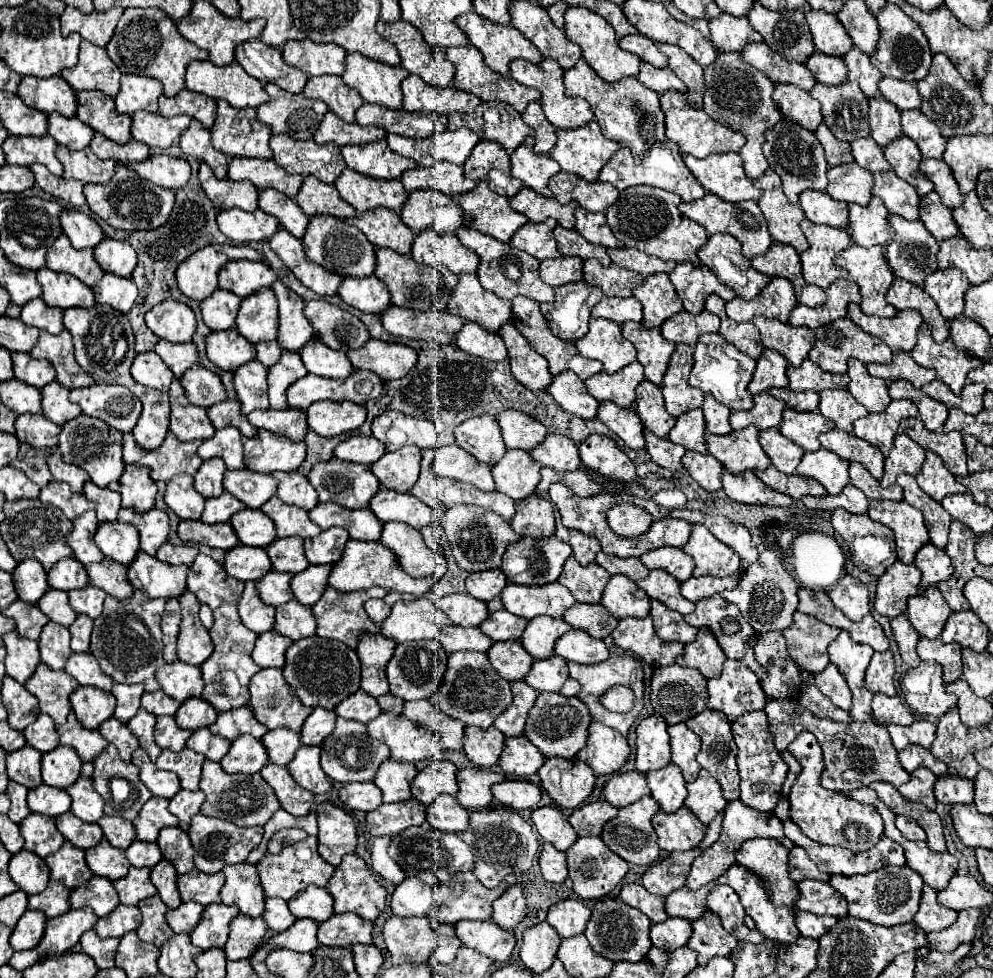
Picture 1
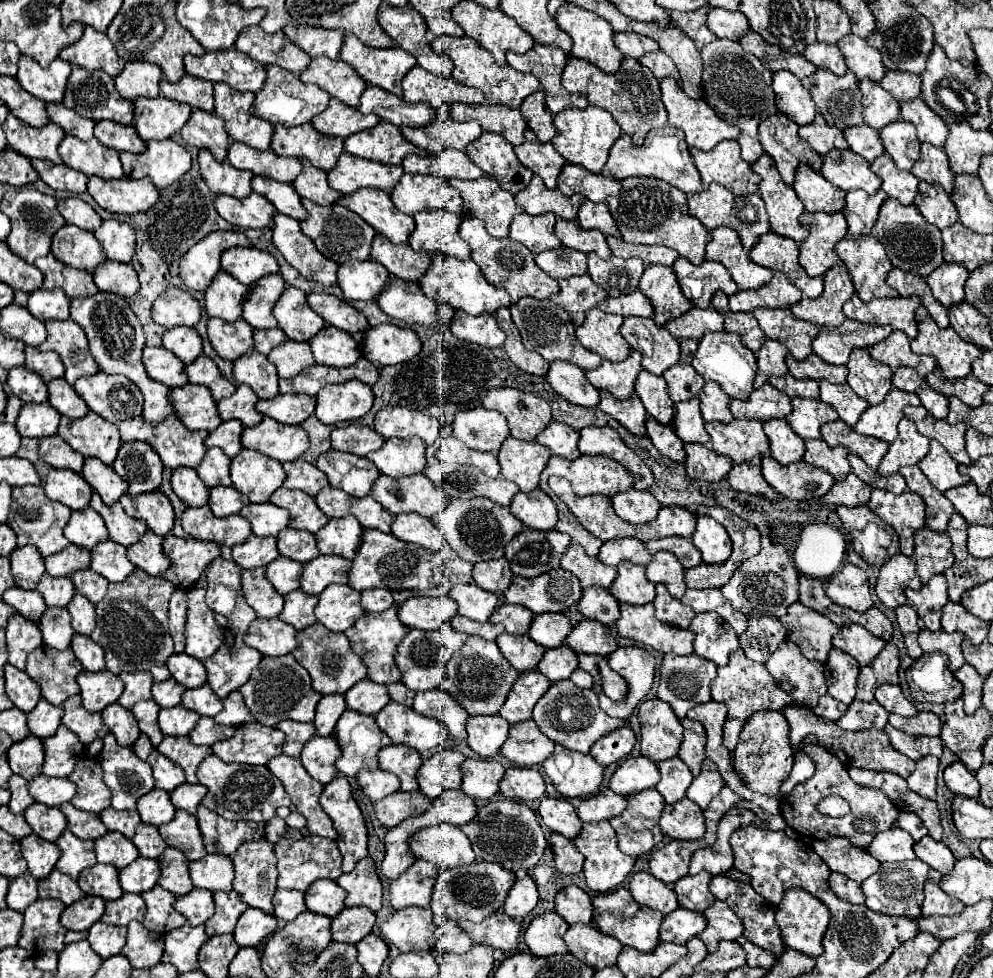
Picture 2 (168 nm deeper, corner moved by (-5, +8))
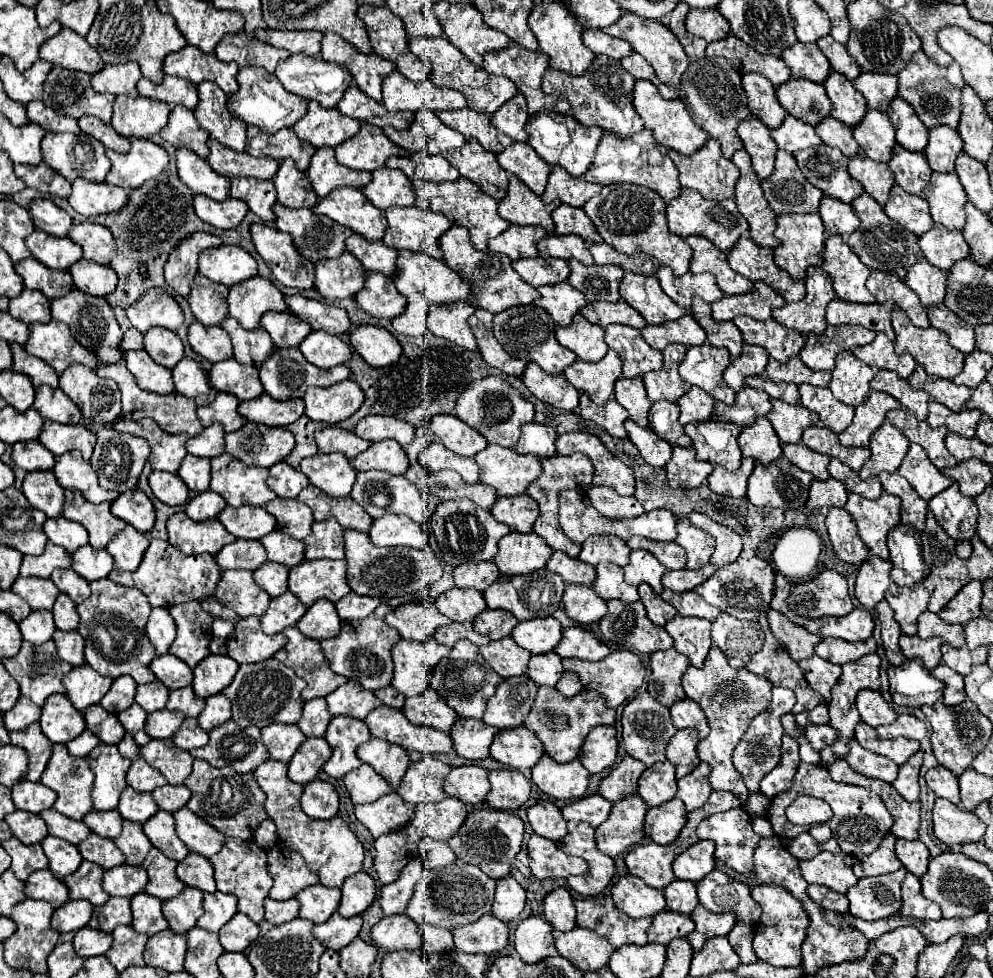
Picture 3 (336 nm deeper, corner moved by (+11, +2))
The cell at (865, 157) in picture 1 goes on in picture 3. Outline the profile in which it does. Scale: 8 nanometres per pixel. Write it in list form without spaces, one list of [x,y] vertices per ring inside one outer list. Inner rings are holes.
[[[832,116],[822,118],[814,128],[816,128],[816,134],[822,138],[822,142],[840,148],[848,158],[850,154],[856,154],[860,150],[858,142],[852,136],[852,128],[840,120],[834,120]]]

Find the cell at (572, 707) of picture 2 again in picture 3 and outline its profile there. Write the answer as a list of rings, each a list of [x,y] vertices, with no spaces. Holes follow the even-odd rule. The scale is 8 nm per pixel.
[[[542,686],[542,688],[538,688],[536,702],[534,702],[532,710],[528,712],[528,718],[524,720],[524,724],[536,732],[536,736],[544,744],[544,750],[556,762],[570,762],[578,756],[588,732],[594,726],[598,726],[598,724],[612,726],[614,720],[616,720],[616,710],[608,708],[604,694],[600,694],[596,690],[580,690],[576,696],[566,698],[556,688]]]

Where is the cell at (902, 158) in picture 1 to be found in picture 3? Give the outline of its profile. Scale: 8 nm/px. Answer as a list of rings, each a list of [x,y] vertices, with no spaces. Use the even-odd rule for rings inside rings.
[[[868,110],[860,124],[854,128],[854,138],[868,158],[876,162],[888,162],[894,150],[894,126],[886,112]]]

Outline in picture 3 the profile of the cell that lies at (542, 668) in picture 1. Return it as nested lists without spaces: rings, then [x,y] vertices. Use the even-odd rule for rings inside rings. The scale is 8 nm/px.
[[[546,652],[546,654],[532,654],[526,674],[538,684],[538,686],[556,686],[560,680],[564,668],[562,668],[562,658],[556,652]]]

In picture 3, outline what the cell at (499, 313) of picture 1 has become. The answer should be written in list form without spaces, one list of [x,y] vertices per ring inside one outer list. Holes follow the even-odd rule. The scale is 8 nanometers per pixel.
[[[400,250],[398,260],[396,260],[396,274],[394,274],[394,284],[402,296],[406,296],[408,306],[406,310],[392,320],[392,326],[396,332],[408,334],[410,336],[410,324],[414,328],[418,324],[426,324],[426,314],[432,304],[450,304],[452,300],[462,300],[468,302],[468,286],[466,282],[454,272],[448,270],[448,266],[442,260],[430,258],[424,252],[414,252],[414,250]]]

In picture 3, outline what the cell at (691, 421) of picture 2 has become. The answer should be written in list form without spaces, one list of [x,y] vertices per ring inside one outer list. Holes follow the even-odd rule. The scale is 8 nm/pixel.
[[[654,402],[648,414],[650,428],[672,446],[692,446],[682,424],[678,422],[680,408],[676,402]]]

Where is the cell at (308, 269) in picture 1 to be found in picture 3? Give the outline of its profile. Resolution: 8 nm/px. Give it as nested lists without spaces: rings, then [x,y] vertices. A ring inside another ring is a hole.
[[[252,224],[250,234],[256,252],[264,258],[280,284],[298,290],[314,286],[314,264],[296,250],[290,234],[266,224]]]

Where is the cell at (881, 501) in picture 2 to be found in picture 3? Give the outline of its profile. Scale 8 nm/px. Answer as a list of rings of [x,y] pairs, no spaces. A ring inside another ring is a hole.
[[[850,494],[844,510],[854,518],[858,526],[858,536],[868,546],[870,554],[888,560],[886,534],[900,522],[900,498],[892,494],[882,494],[876,500],[868,500]]]

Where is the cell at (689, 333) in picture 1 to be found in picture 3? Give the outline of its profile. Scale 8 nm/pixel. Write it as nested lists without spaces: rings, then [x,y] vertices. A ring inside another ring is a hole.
[[[690,314],[658,326],[646,326],[642,328],[642,338],[656,350],[664,350],[672,342],[680,342],[686,346],[700,346],[706,342],[704,330]]]

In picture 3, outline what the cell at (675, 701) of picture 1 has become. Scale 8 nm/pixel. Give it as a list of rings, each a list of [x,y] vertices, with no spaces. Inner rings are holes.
[[[674,648],[654,652],[650,656],[648,692],[664,706],[672,706],[680,698],[686,698],[680,686],[680,678],[688,666],[688,658],[678,654]]]

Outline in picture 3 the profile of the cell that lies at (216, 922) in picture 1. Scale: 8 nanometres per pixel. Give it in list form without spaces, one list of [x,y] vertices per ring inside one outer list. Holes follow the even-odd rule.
[[[214,892],[204,894],[204,914],[198,920],[198,926],[204,930],[218,932],[234,914],[236,914],[236,896]]]

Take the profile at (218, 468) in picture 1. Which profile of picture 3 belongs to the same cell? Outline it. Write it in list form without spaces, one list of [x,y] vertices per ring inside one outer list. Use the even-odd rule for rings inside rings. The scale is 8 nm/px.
[[[188,454],[180,464],[178,476],[190,490],[204,492],[210,488],[210,460]]]

